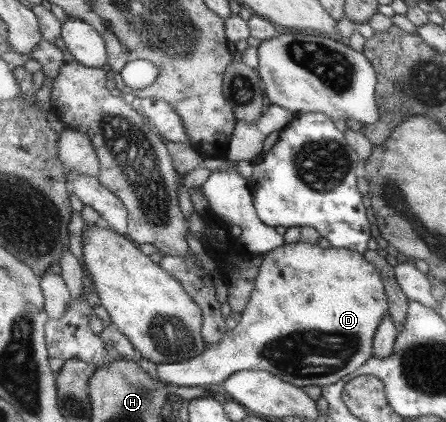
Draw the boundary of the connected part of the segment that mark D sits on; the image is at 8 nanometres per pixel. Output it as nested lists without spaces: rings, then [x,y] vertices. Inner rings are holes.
[[[306,242],[286,243],[284,246],[274,248],[264,255],[260,271],[258,272],[256,287],[253,289],[251,300],[246,304],[244,312],[241,313],[241,319],[234,329],[226,330],[224,338],[218,342],[218,346],[205,350],[198,356],[190,358],[180,363],[161,364],[158,365],[158,380],[166,382],[166,384],[176,384],[176,386],[207,386],[211,384],[220,384],[225,382],[230,375],[236,374],[238,371],[245,370],[265,370],[274,373],[274,376],[281,377],[282,380],[289,381],[290,384],[303,386],[328,386],[337,383],[342,378],[347,378],[353,374],[358,368],[365,364],[370,356],[373,356],[373,339],[374,332],[378,331],[378,326],[382,323],[382,318],[389,314],[389,300],[385,294],[384,280],[381,273],[378,272],[374,264],[362,253],[354,252],[347,248],[322,248],[318,244],[310,244]]]

